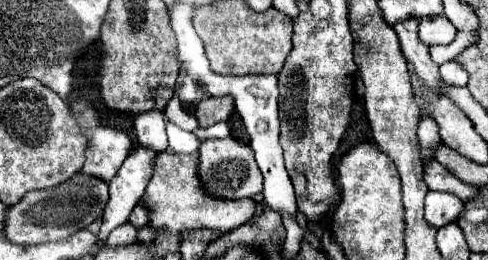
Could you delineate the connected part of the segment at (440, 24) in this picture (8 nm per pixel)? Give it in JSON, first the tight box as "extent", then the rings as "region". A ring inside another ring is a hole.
{"extent":[418,16,456,46],"region":[[[430,16],[420,20],[420,30],[418,30],[420,42],[426,46],[434,44],[450,44],[456,38],[456,28],[446,16]]]}

